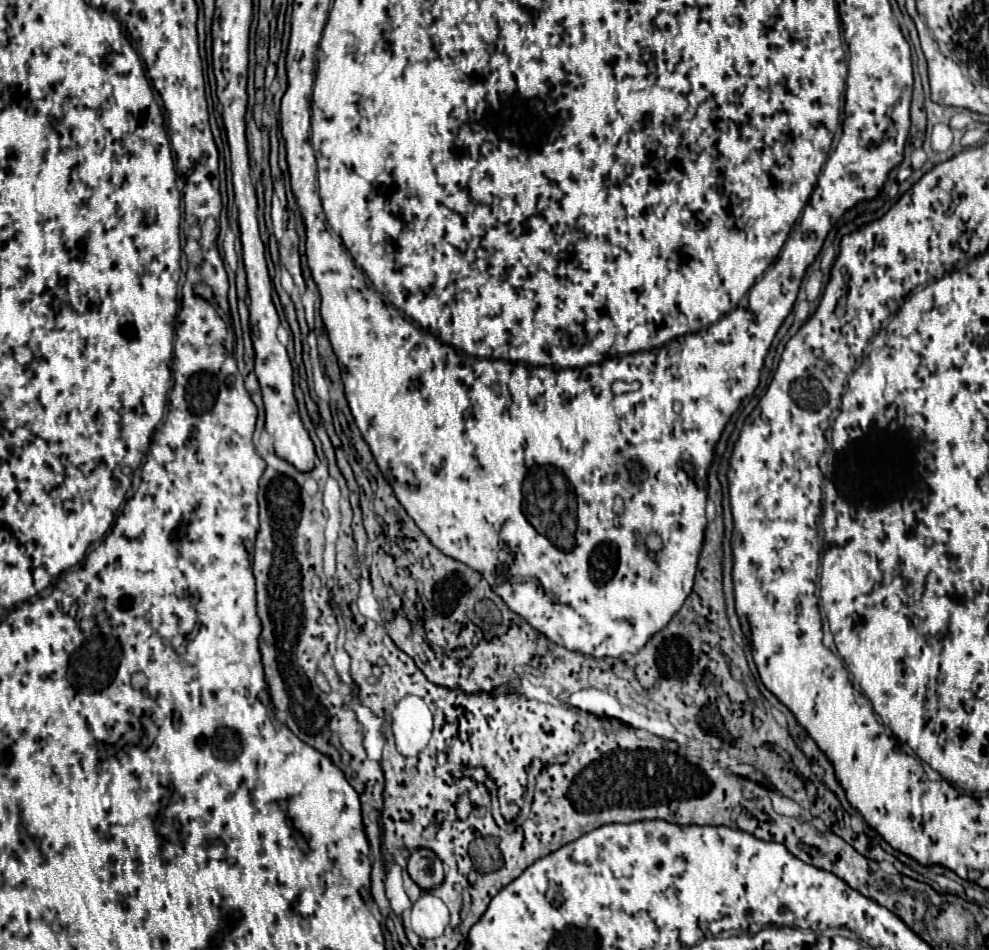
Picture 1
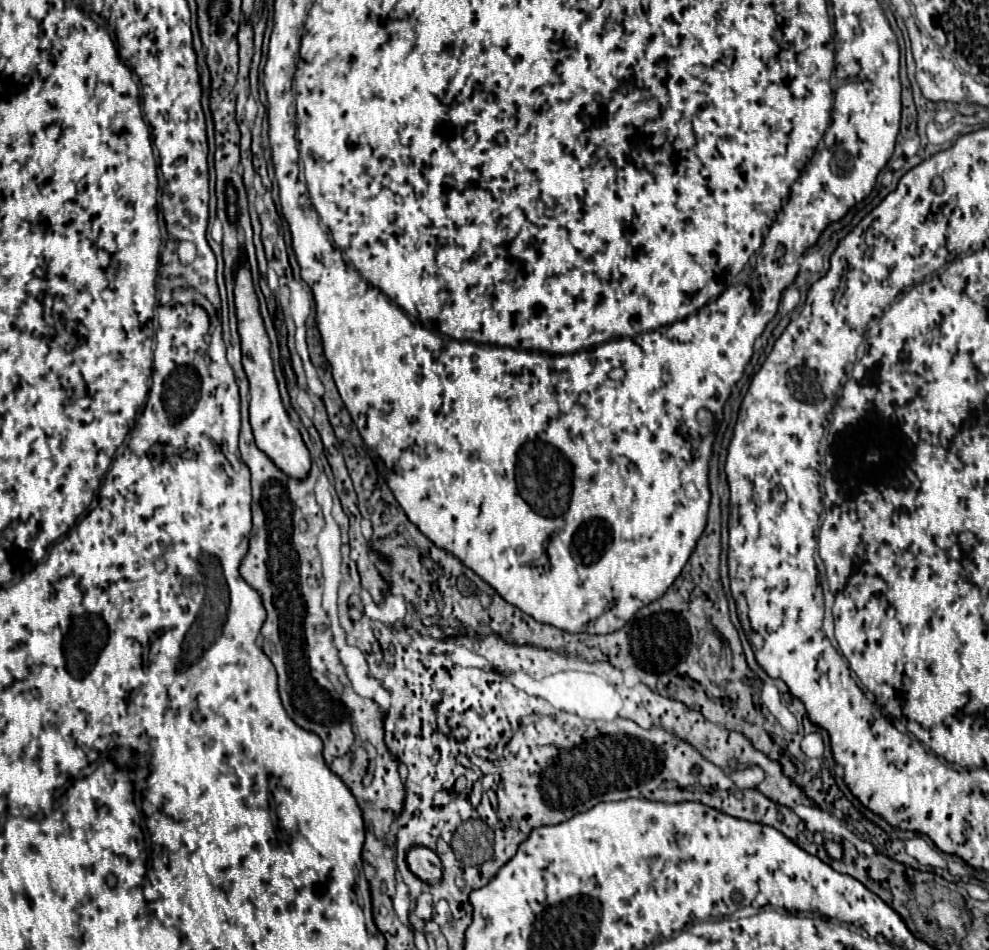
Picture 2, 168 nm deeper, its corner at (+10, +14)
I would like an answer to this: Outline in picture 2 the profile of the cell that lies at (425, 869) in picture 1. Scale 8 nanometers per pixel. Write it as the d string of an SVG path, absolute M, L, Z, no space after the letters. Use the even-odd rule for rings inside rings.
M412 847L406 855L406 861L408 861L408 867L410 871L426 881L426 883L438 883L442 879L442 863L438 859L438 855L428 849L428 847Z

